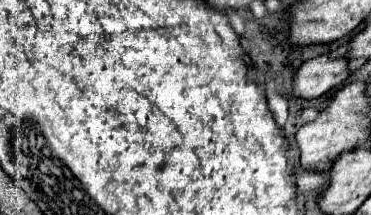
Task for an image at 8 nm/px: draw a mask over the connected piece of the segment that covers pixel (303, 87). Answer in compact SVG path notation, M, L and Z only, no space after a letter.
M329 54L317 56L305 62L295 74L293 78L295 96L301 96L305 100L319 98L327 94L333 86L345 82L349 74L351 70L347 56L337 56L337 58L331 58Z

